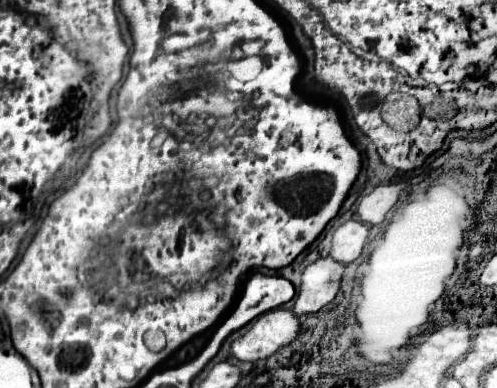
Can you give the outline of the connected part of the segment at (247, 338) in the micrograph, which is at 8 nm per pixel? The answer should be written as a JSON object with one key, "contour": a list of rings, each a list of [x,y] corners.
{"contour":[[[269,311],[249,323],[247,333],[231,343],[239,361],[257,361],[273,355],[281,345],[291,343],[299,333],[299,321],[291,311]]]}

